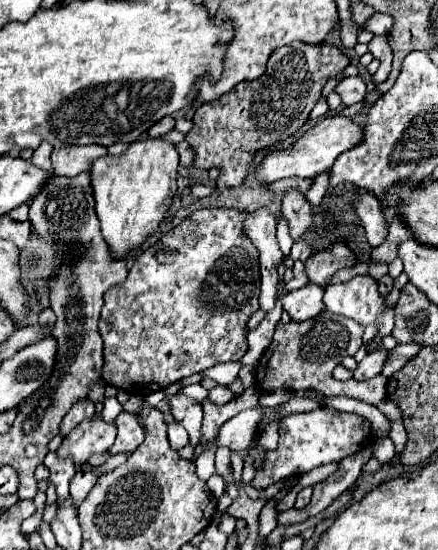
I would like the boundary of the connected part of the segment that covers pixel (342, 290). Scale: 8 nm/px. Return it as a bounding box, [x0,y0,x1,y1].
[325,275,393,335]

